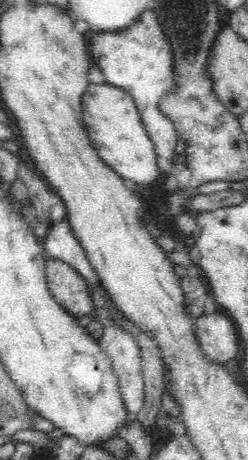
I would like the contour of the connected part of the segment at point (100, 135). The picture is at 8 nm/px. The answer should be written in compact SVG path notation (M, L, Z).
M90 82L82 95L82 118L90 144L112 171L136 184L148 185L158 179L160 169L154 143L144 129L136 103L126 91L106 83Z

